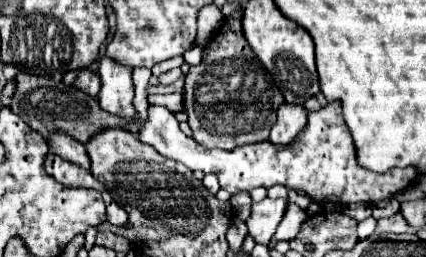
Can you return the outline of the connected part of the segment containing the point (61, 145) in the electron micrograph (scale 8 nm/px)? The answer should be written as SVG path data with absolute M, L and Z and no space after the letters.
M53 131L53 135L49 135L47 143L49 143L53 155L59 155L79 167L89 169L89 165L91 165L89 155L85 151L85 145L77 143L77 139L69 139L69 135L61 135L61 131Z

